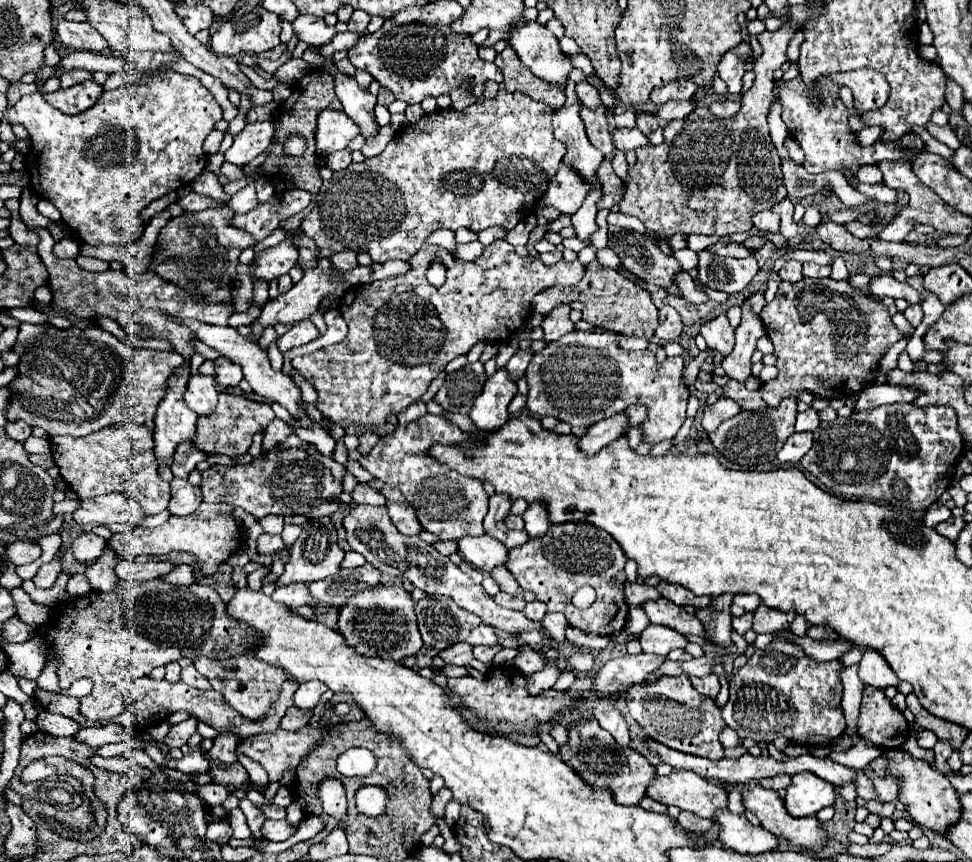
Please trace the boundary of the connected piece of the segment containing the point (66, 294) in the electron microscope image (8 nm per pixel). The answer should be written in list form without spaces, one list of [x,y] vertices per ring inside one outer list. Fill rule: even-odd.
[[[33,227],[31,229],[35,235],[39,235],[39,245],[37,245],[37,253],[43,261],[43,265],[49,271],[49,287],[53,291],[53,303],[59,309],[69,309],[75,315],[95,321],[97,315],[107,315],[111,319],[115,319],[119,325],[131,325],[131,323],[145,323],[149,327],[153,327],[159,337],[169,339],[175,347],[175,353],[185,355],[187,359],[193,355],[193,347],[191,347],[191,339],[195,337],[193,331],[189,331],[183,325],[177,325],[173,321],[169,321],[165,315],[187,315],[187,317],[195,317],[203,323],[213,323],[213,325],[227,325],[227,319],[233,311],[233,307],[223,307],[223,305],[213,305],[213,307],[197,307],[189,295],[185,295],[185,291],[177,291],[177,287],[173,287],[173,283],[165,283],[165,279],[159,279],[157,275],[143,273],[137,275],[135,279],[131,279],[125,271],[113,271],[107,269],[103,273],[89,273],[83,271],[73,259],[55,259],[55,255],[51,253],[55,241],[51,237],[51,233],[45,227]]]

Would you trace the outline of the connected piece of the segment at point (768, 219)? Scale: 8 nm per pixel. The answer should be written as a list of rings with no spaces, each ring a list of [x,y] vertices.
[[[761,211],[761,213],[753,215],[753,225],[759,227],[761,231],[777,233],[779,231],[779,215],[773,215],[771,211]]]

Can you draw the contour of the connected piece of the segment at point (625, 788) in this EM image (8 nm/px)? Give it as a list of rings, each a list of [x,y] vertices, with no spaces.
[[[591,719],[587,723],[577,723],[569,729],[569,741],[561,747],[561,759],[567,761],[587,783],[593,787],[609,787],[613,791],[613,799],[621,805],[639,805],[645,797],[649,783],[655,779],[655,767],[633,749],[617,749],[609,731],[601,729],[601,725]]]

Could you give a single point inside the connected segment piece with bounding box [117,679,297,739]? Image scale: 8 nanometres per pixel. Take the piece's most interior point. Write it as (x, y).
(155, 700)

